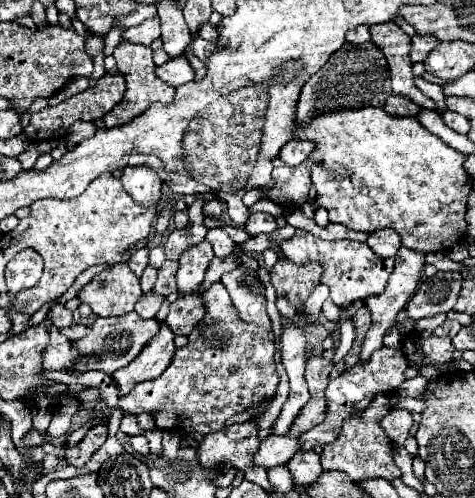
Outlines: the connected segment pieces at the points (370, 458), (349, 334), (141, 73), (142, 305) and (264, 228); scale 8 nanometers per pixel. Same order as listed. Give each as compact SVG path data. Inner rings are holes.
M377 394L377 398L361 412L353 412L341 428L341 434L335 442L327 444L321 454L321 466L323 470L341 470L351 476L353 482L361 482L365 478L385 478L395 480L401 476L399 466L393 460L393 442L381 428L381 420L393 410L391 406L391 394ZM367 442L367 444L361 444Z
M343 314L341 322L339 322L339 346L335 348L335 354L333 354L333 358L331 358L333 364L337 364L339 360L345 358L345 354L349 352L349 348L351 348L351 344L353 344L353 338L355 338L353 322L347 320L345 314Z
M121 42L115 52L113 58L117 60L117 68L125 78L125 94L123 94L123 102L119 102L109 114L103 116L103 122L107 128L113 126L121 126L131 122L133 118L141 116L153 102L171 102L175 88L165 84L157 74L155 74L155 62L153 62L153 50L149 46L141 46L141 44L129 44L129 42Z
M155 292L143 294L141 300L139 300L137 306L135 306L135 312L137 312L139 318L143 318L143 320L155 318L155 314L157 314L159 308L161 308L161 302L163 302L163 298L161 298L159 294L155 294Z
M253 214L249 216L249 222L245 224L245 230L251 234L251 236L257 236L257 234L269 234L277 228L275 224L275 218L269 216L269 214Z

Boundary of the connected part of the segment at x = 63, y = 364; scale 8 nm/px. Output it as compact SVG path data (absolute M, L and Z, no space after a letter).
M51 326L51 340L43 354L43 368L45 370L63 370L73 376L79 376L77 370L73 370L73 366L77 366L77 358L81 358L81 354L77 354L77 350L73 350L73 342L69 338L65 338L65 334L61 334L59 328Z

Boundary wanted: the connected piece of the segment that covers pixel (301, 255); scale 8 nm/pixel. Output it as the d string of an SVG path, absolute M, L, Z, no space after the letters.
M297 230L297 234L283 242L283 254L295 262L295 264L307 264L307 262L319 262L323 264L323 276L321 284L329 286L331 300L341 306L343 310L355 302L365 300L373 294L381 294L385 290L385 284L389 280L389 274L393 272L393 258L379 258L367 244L355 242L355 240L337 240L337 242L325 242L317 236L313 236L307 230Z

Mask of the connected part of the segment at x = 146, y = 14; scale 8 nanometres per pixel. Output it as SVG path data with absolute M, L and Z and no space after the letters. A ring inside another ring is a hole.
M137 4L135 12L131 12L129 16L125 16L125 18L121 18L121 20L117 20L117 24L123 26L123 28L133 28L133 26L139 26L139 24L143 24L145 20L153 18L155 14L157 14L157 12L155 12L155 6L153 6L153 4Z

